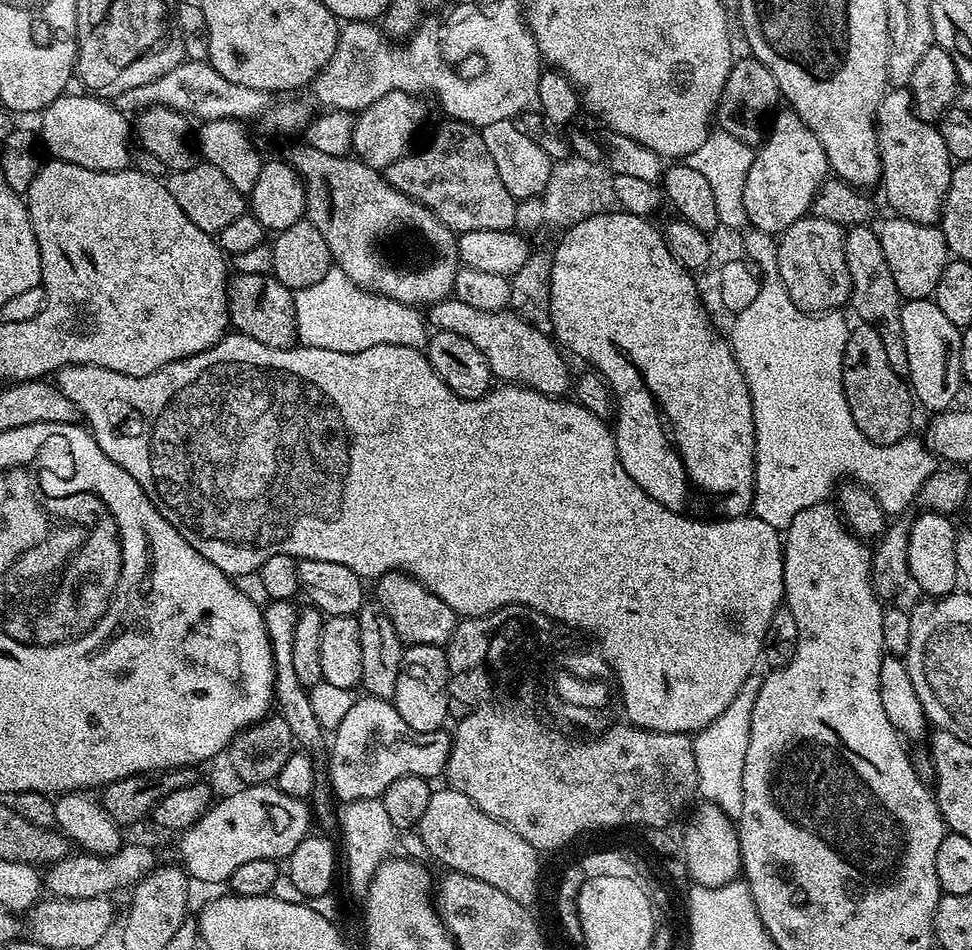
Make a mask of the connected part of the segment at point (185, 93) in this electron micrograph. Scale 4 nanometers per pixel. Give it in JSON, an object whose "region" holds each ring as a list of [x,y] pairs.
{"region":[[[185,59],[174,70],[166,70],[162,78],[154,78],[154,82],[146,82],[142,86],[134,86],[115,97],[114,103],[125,114],[139,114],[145,108],[169,108],[175,112],[183,112],[197,121],[206,120],[239,120],[248,122],[251,116],[263,117],[270,107],[269,93],[254,90],[250,86],[238,86],[238,82],[230,82],[214,70],[208,60]]]}

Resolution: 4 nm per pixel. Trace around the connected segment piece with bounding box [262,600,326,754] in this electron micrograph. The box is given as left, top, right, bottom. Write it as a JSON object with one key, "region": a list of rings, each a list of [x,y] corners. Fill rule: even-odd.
{"region":[[[273,600],[263,605],[264,626],[270,650],[272,651],[272,669],[274,670],[274,704],[278,714],[290,726],[290,734],[293,741],[301,749],[316,754],[320,747],[325,747],[326,732],[320,727],[316,715],[310,706],[309,689],[298,682],[298,674],[294,671],[294,626],[298,626],[298,608],[292,600]],[[280,707],[280,708],[279,708]],[[325,737],[325,740],[324,740]]]}

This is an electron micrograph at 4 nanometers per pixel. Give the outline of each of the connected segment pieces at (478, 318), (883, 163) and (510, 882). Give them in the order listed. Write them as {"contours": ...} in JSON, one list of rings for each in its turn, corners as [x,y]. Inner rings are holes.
{"contours":[[[[455,298],[440,300],[431,305],[427,312],[435,331],[462,334],[466,342],[474,342],[474,346],[482,350],[482,358],[486,358],[493,377],[499,381],[518,383],[557,398],[563,397],[567,393],[565,391],[571,389],[572,376],[569,376],[568,368],[556,350],[557,345],[547,333],[534,330],[515,312],[509,309],[498,312],[474,310],[474,306],[466,306],[466,302]]],[[[892,86],[885,91],[874,117],[880,145],[880,178],[884,196],[895,215],[919,224],[936,224],[944,211],[944,199],[950,186],[954,167],[952,155],[942,142],[936,124],[928,124],[916,116],[912,93],[904,86]]],[[[455,790],[433,791],[429,805],[418,825],[420,840],[428,847],[428,852],[436,860],[445,864],[445,869],[461,872],[488,882],[502,894],[510,894],[514,902],[532,906],[536,900],[536,887],[540,884],[541,853],[537,852],[526,838],[514,834],[510,826],[490,818],[466,794]]]]}

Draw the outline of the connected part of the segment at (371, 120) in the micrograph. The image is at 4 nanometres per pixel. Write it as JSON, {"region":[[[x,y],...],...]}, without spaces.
{"region":[[[387,92],[378,102],[363,109],[355,117],[356,125],[352,131],[351,155],[366,166],[377,170],[389,168],[413,147],[412,139],[424,124],[424,104],[419,95],[411,92]]]}

